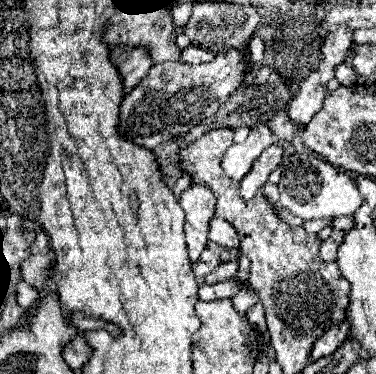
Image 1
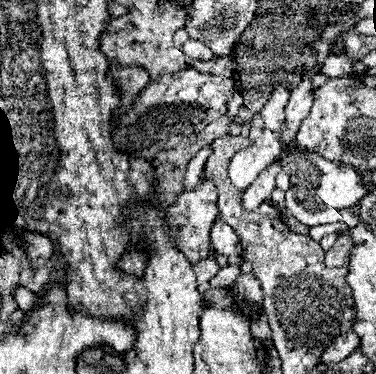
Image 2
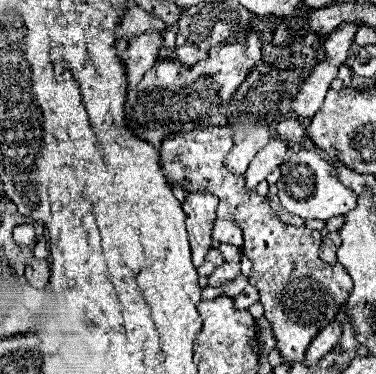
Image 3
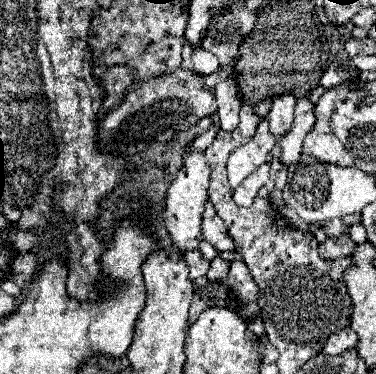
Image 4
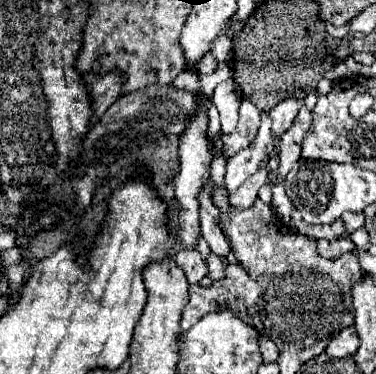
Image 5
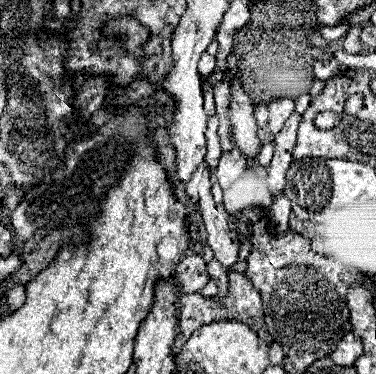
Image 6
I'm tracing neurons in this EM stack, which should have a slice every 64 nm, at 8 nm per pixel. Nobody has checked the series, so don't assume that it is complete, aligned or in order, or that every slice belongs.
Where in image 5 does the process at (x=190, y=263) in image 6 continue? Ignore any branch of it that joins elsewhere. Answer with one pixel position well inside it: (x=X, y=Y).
(x=195, y=268)

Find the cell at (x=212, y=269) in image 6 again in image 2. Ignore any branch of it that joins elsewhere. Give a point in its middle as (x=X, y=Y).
(x=228, y=274)

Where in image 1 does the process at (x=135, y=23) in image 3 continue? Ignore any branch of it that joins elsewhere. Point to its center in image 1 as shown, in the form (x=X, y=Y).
(x=153, y=27)

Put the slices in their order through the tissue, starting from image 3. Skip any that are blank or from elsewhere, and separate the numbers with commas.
3, 1, 2, 4, 5, 6

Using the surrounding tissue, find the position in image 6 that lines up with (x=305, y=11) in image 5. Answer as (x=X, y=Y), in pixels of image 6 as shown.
(x=300, y=7)

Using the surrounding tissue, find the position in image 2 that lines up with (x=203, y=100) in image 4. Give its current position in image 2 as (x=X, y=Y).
(x=208, y=107)

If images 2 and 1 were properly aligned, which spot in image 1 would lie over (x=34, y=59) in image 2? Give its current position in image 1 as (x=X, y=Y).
(x=29, y=52)

